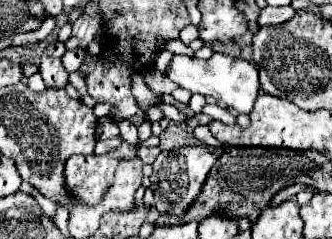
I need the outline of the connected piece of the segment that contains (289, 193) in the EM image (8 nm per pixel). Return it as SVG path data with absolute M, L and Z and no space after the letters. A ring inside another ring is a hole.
M289 185L289 187L281 189L281 191L271 199L271 203L283 203L283 201L289 201L289 199L293 199L299 191L305 191L305 189L315 191L313 187L307 187L307 185Z

